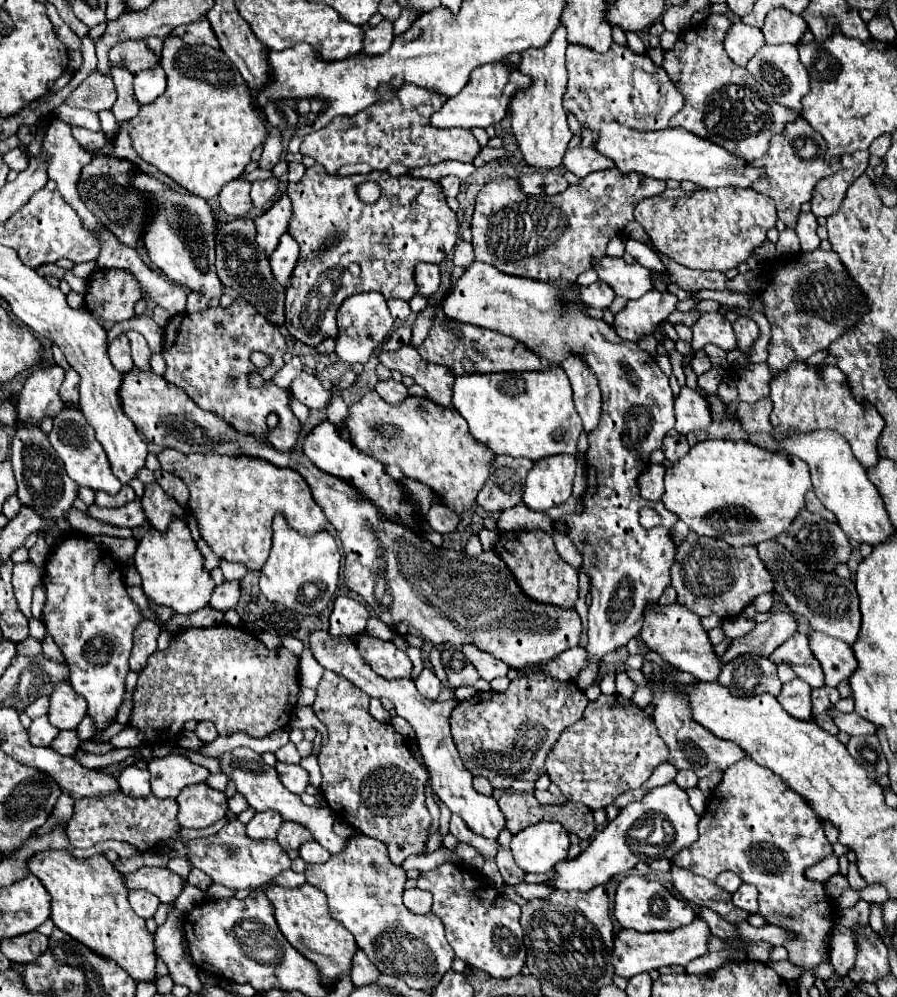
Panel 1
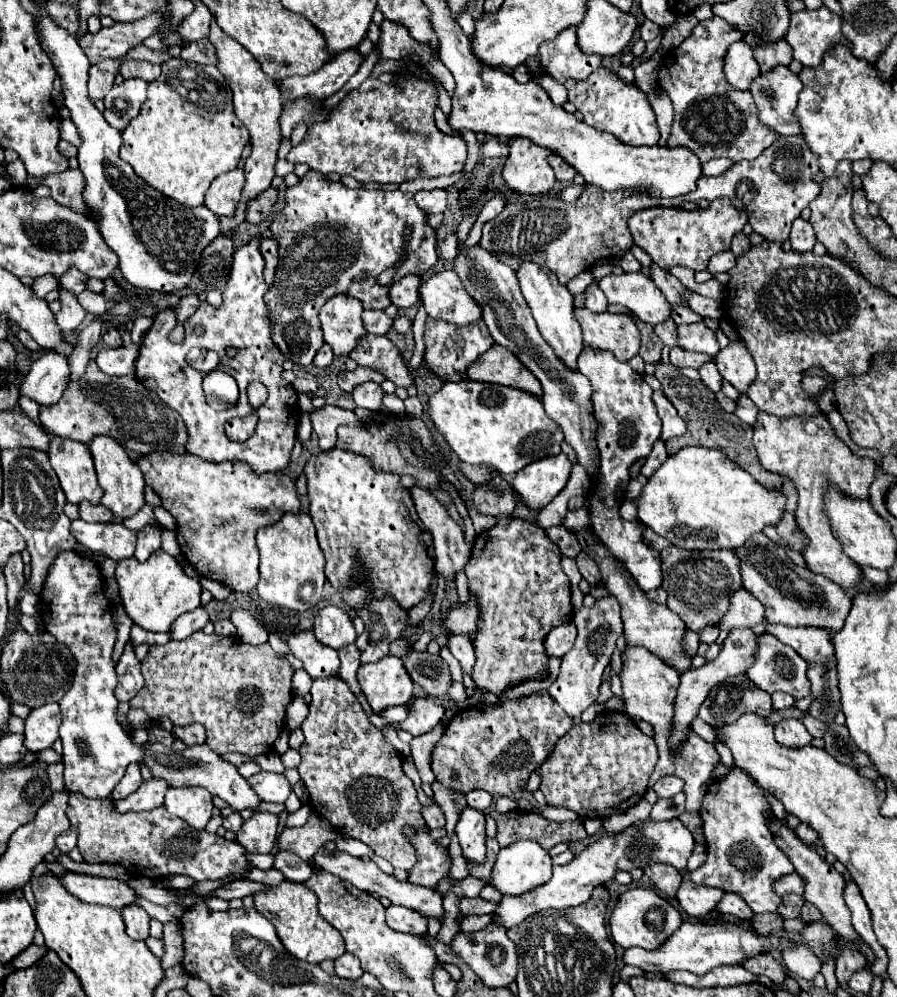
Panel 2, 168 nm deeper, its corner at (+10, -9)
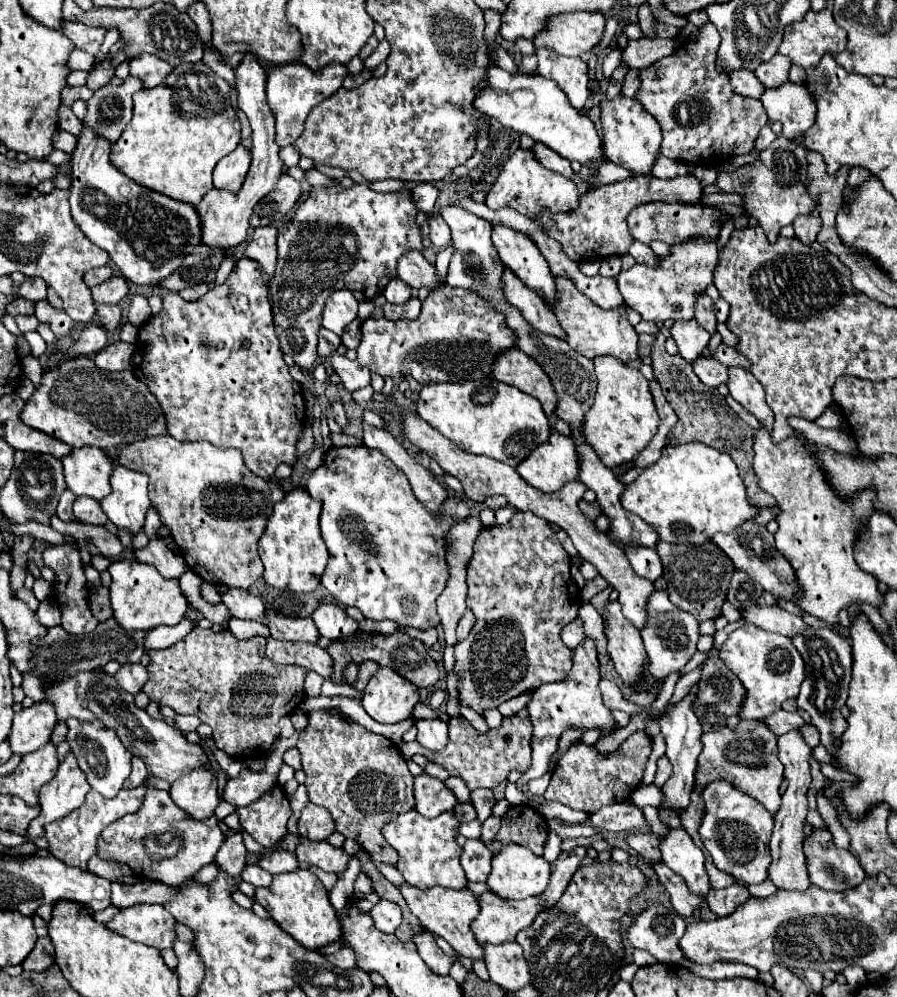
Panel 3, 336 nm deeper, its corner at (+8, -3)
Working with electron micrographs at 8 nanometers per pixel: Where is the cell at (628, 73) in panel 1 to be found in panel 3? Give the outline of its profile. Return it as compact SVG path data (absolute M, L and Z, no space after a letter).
M615 98L611 102L601 100L601 122L607 160L637 176L651 176L651 168L661 148L661 130L657 120L649 116L635 98Z

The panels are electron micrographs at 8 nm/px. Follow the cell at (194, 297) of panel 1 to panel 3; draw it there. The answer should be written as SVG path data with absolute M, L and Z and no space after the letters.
M199 284L199 286L191 286L191 288L181 290L181 292L179 292L179 296L181 296L183 300L199 300L207 290L209 290L209 286L207 286L207 284Z

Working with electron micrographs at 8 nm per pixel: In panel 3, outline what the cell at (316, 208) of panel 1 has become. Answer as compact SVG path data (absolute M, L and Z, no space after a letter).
M331 184L327 188L313 188L309 198L297 206L295 216L279 230L279 262L275 276L269 282L269 302L275 316L275 332L283 354L289 354L303 370L317 364L317 332L321 328L321 314L325 300L341 288L353 292L357 300L373 300L379 296L387 282L397 276L397 260L407 250L421 250L421 232L415 226L417 208L409 190L389 194L373 192L367 184L343 188Z

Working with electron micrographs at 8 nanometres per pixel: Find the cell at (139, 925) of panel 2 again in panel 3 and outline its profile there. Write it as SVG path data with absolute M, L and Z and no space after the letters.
M141 904L141 906L131 906L127 910L119 910L111 922L107 922L109 930L133 940L141 942L147 946L153 946L157 950L173 948L175 942L175 918L161 906L161 904Z

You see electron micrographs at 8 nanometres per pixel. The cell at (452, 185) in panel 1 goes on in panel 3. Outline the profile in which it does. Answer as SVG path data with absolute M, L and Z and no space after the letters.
M417 184L411 192L413 192L413 202L417 202L417 210L423 210L427 214L433 212L435 200L439 196L437 186L433 186L433 184Z

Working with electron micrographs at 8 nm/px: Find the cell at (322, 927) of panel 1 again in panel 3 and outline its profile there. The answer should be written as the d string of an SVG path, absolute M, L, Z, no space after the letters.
M307 868L273 876L271 886L257 888L255 900L271 914L271 918L279 924L279 928L283 928L293 940L297 940L305 948L317 950L331 942L337 942L341 936L339 918L329 902L327 890L321 884L321 880Z

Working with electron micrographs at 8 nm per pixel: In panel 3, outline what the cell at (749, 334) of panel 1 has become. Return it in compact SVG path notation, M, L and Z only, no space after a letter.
M729 368L729 392L731 396L753 414L767 430L773 428L773 412L765 402L765 390L761 382L743 368Z

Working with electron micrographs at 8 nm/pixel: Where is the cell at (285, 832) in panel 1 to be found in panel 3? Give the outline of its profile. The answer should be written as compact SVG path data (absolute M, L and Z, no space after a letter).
M309 802L299 816L299 834L309 840L325 840L331 832L335 832L331 814L323 806Z

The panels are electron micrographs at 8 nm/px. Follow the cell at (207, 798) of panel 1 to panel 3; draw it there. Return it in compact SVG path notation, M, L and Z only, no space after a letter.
M199 766L189 774L177 778L171 784L169 794L173 802L195 820L213 816L219 804L217 780L213 778L209 766Z

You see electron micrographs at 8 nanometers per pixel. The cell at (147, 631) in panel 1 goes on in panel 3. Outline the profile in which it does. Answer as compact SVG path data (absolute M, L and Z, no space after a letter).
M123 664L121 670L115 674L117 684L127 690L129 694L137 694L141 692L143 684L147 682L147 668L141 664Z

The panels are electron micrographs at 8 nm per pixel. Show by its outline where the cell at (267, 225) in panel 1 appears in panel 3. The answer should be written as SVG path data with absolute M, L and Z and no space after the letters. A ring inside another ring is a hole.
M241 258L225 284L217 284L195 302L183 300L177 292L165 294L163 310L139 328L133 374L155 394L167 420L167 432L175 440L207 440L221 448L237 448L253 474L271 480L279 464L295 466L297 462L297 440L305 424L305 398L283 362L267 290L267 274L261 266ZM201 344L211 346L207 356L201 354Z

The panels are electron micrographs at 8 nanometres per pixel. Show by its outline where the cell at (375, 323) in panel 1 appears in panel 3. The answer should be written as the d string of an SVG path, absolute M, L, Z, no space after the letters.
M337 290L333 292L323 310L323 326L337 336L343 334L343 328L357 318L357 300L349 290Z

